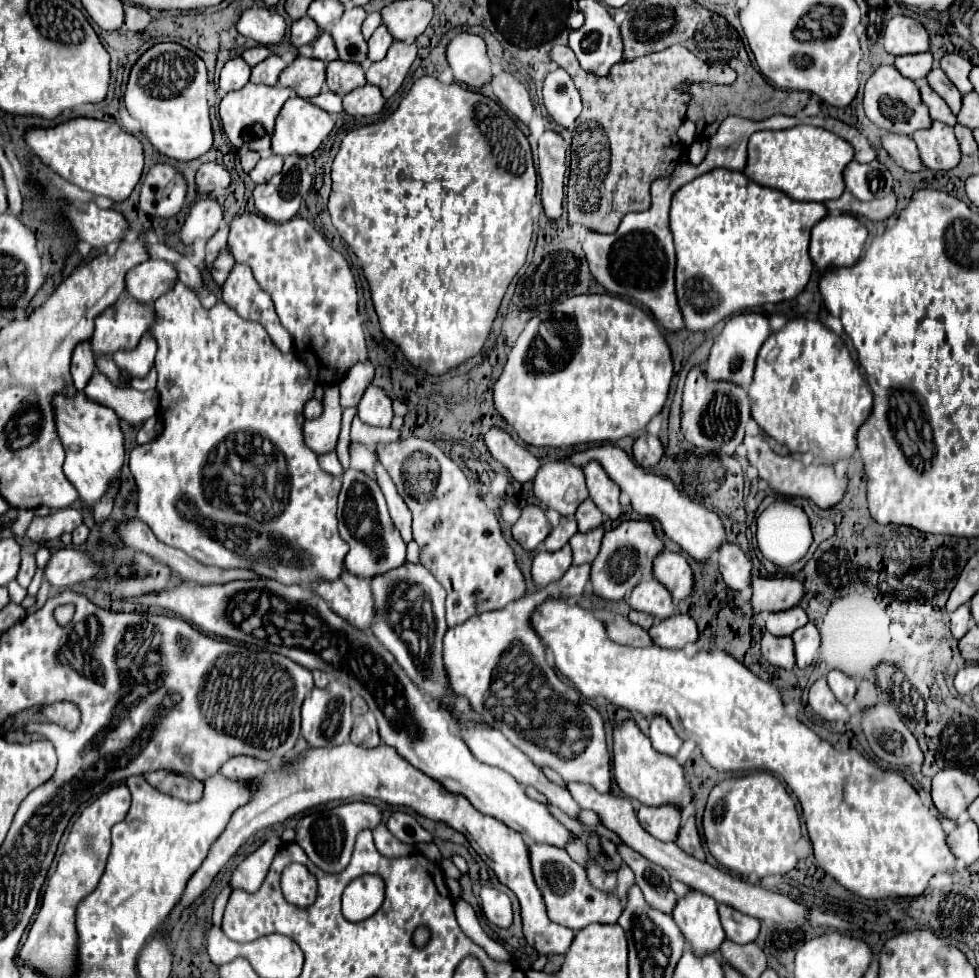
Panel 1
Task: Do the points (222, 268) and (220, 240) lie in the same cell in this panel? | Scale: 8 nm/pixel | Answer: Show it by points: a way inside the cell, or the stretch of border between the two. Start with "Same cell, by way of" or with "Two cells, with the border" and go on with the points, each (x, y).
Two cells, with the border (211, 273), (211, 271), (213, 270), (213, 265), (217, 260), (217, 257), (219, 257), (219, 255), (222, 254), (224, 250), (227, 249)

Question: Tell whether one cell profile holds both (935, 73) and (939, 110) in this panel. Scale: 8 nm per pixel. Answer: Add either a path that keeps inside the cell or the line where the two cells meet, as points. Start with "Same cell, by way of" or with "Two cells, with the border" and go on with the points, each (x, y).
Two cells, with the border (924, 81), (947, 102), (954, 116), (956, 116)

